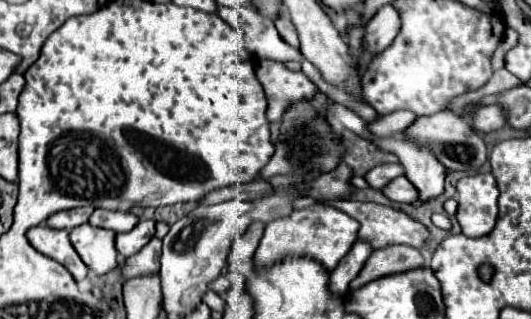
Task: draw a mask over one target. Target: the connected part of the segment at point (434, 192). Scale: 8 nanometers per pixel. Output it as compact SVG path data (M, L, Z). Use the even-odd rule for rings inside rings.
M380 138L374 142L382 150L392 152L400 158L406 170L406 178L418 190L420 202L434 200L444 192L446 168L436 160L436 156L428 148L418 146L412 140L402 140L402 138Z

